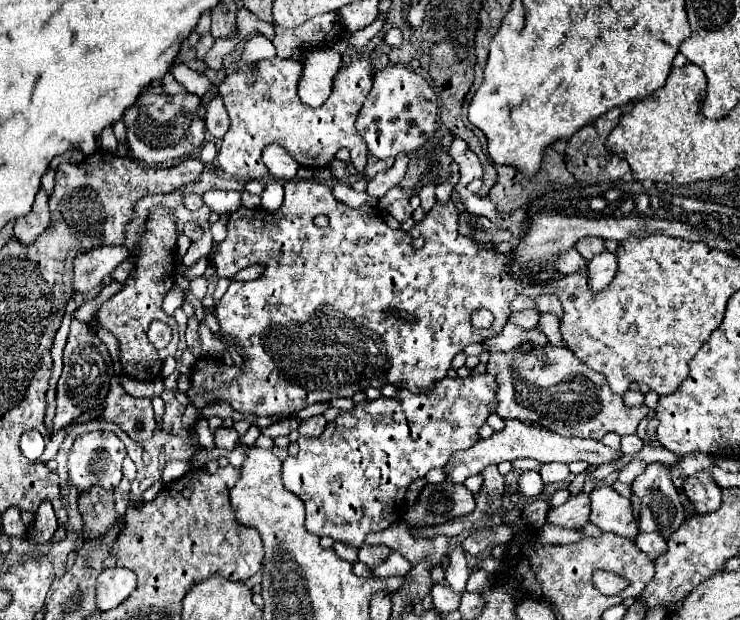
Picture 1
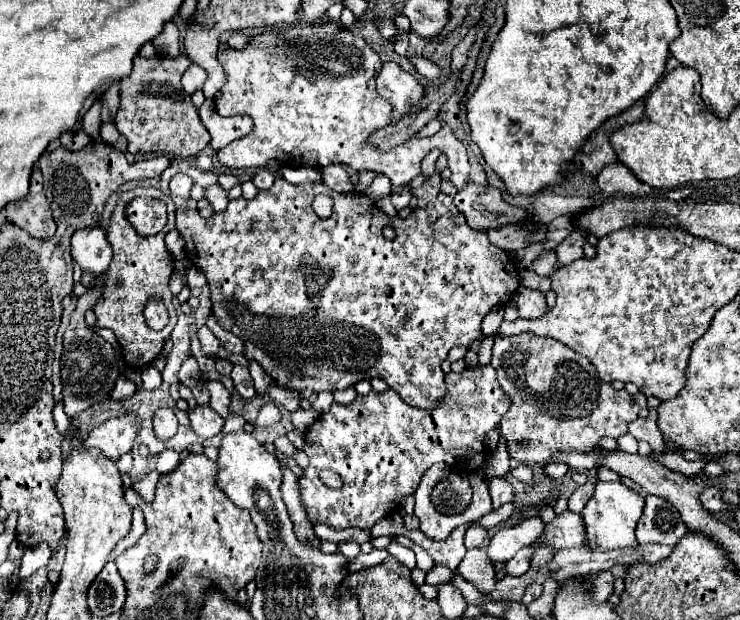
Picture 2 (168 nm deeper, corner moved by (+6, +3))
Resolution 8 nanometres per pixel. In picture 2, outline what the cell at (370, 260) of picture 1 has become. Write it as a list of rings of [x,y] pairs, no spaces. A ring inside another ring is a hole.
[[[278,177],[274,181],[274,185],[268,191],[260,191],[254,199],[232,199],[228,203],[228,207],[220,213],[214,213],[210,219],[204,219],[198,209],[190,209],[190,207],[178,207],[176,209],[176,229],[180,231],[182,239],[184,239],[184,247],[188,251],[188,259],[200,267],[208,279],[210,285],[210,301],[212,301],[212,313],[218,319],[218,323],[222,327],[232,327],[232,333],[236,337],[240,337],[244,341],[244,355],[246,359],[258,361],[262,365],[262,369],[276,381],[282,385],[292,385],[296,391],[304,391],[304,389],[312,389],[316,393],[320,391],[336,391],[336,389],[348,389],[354,383],[362,381],[362,379],[374,379],[374,377],[382,377],[396,393],[400,393],[400,397],[418,409],[434,409],[442,403],[444,395],[446,395],[446,385],[444,385],[444,373],[440,369],[442,361],[446,359],[448,351],[452,347],[468,347],[474,339],[482,337],[480,331],[480,323],[484,319],[484,315],[494,309],[494,305],[504,305],[510,301],[510,277],[512,277],[512,295],[520,285],[520,277],[518,277],[518,269],[514,267],[514,263],[510,261],[510,255],[498,247],[494,247],[488,241],[488,235],[484,231],[472,231],[464,219],[464,215],[460,215],[460,211],[456,211],[452,197],[440,193],[438,199],[434,203],[428,203],[426,209],[414,209],[406,219],[400,217],[388,217],[370,197],[366,197],[364,193],[352,191],[352,193],[336,193],[332,189],[328,189],[324,183],[300,183],[300,185],[292,185],[286,179]],[[318,193],[326,193],[334,199],[334,213],[328,219],[320,219],[314,211],[312,211],[312,201]],[[386,225],[394,225],[396,229],[396,239],[388,241],[382,235],[382,229]]]

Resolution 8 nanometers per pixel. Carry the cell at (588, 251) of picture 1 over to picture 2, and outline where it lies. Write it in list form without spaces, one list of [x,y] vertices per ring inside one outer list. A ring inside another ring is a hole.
[[[572,231],[572,233],[556,247],[558,263],[560,263],[560,265],[566,265],[566,263],[572,263],[572,261],[580,259],[580,257],[584,255],[584,251],[582,251],[584,243],[586,243],[586,239],[582,237],[582,233]]]

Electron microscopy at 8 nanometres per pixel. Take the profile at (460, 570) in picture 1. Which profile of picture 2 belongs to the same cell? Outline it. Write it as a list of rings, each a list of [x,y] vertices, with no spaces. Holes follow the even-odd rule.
[[[512,502],[506,503],[501,506],[499,509],[492,511],[480,519],[477,519],[473,522],[473,525],[482,525],[482,527],[486,527],[486,529],[490,529],[500,522],[508,520],[515,511],[515,506],[511,505]]]

